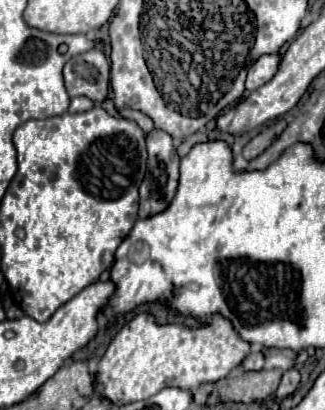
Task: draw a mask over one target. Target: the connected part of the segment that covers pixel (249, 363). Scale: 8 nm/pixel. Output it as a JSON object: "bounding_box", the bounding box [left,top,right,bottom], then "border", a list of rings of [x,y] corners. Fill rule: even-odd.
{"bounding_box":[241,345,263,371],"border":[[[253,345],[251,347],[251,353],[243,359],[243,363],[241,363],[241,367],[243,367],[243,371],[261,371],[263,369],[263,353],[261,353],[261,349],[263,347],[257,347],[257,345]]]}

